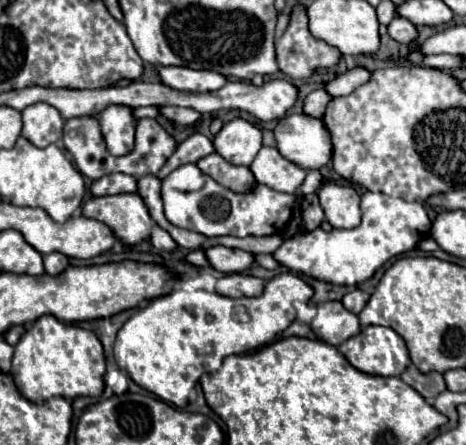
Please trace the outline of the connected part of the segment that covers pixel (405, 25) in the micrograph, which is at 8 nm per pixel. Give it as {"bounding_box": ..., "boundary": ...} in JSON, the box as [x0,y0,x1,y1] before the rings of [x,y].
{"bounding_box":[387,18,417,46],"boundary":[[[393,18],[387,26],[387,34],[405,46],[409,46],[417,38],[415,26],[411,22],[407,22],[405,18]]]}

